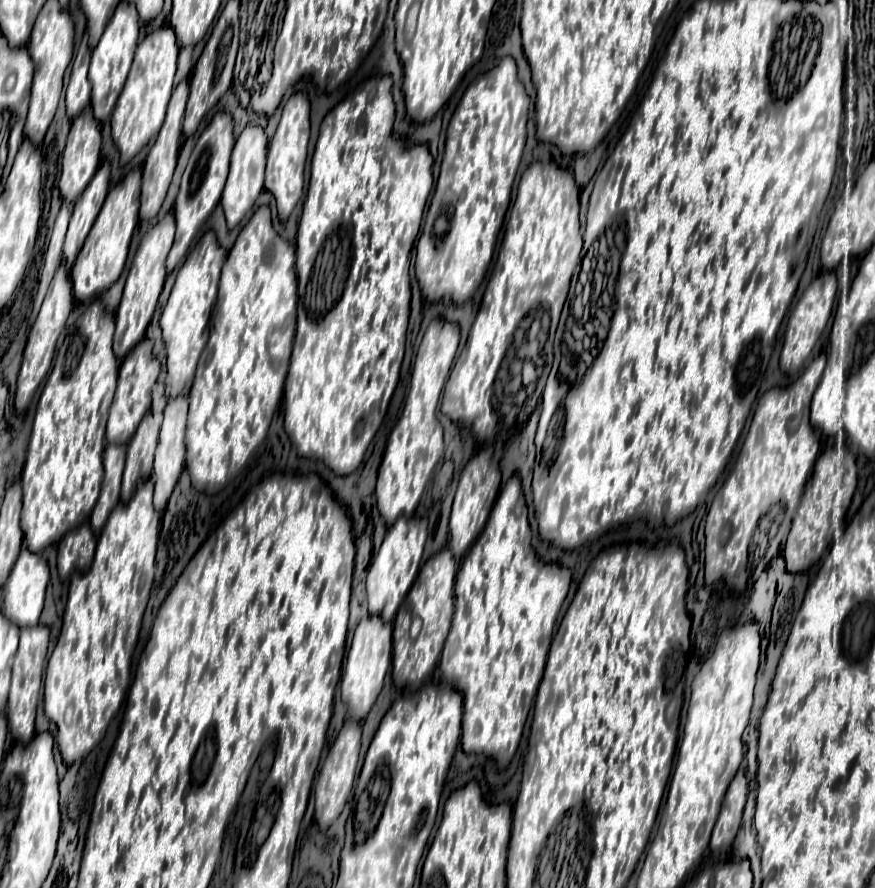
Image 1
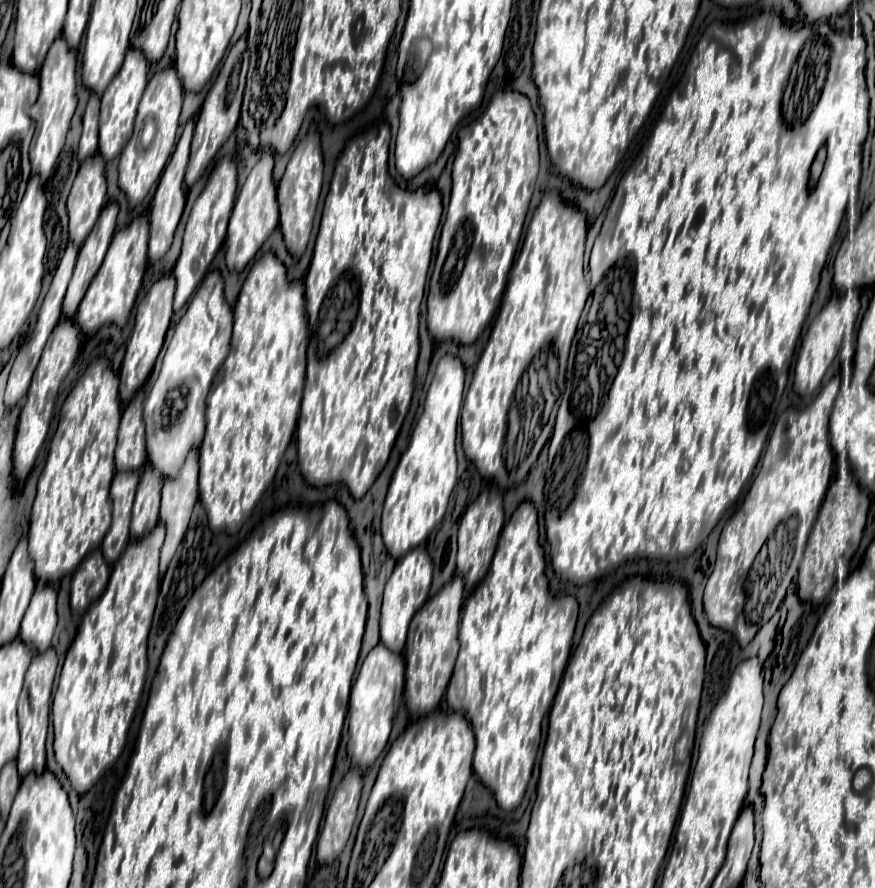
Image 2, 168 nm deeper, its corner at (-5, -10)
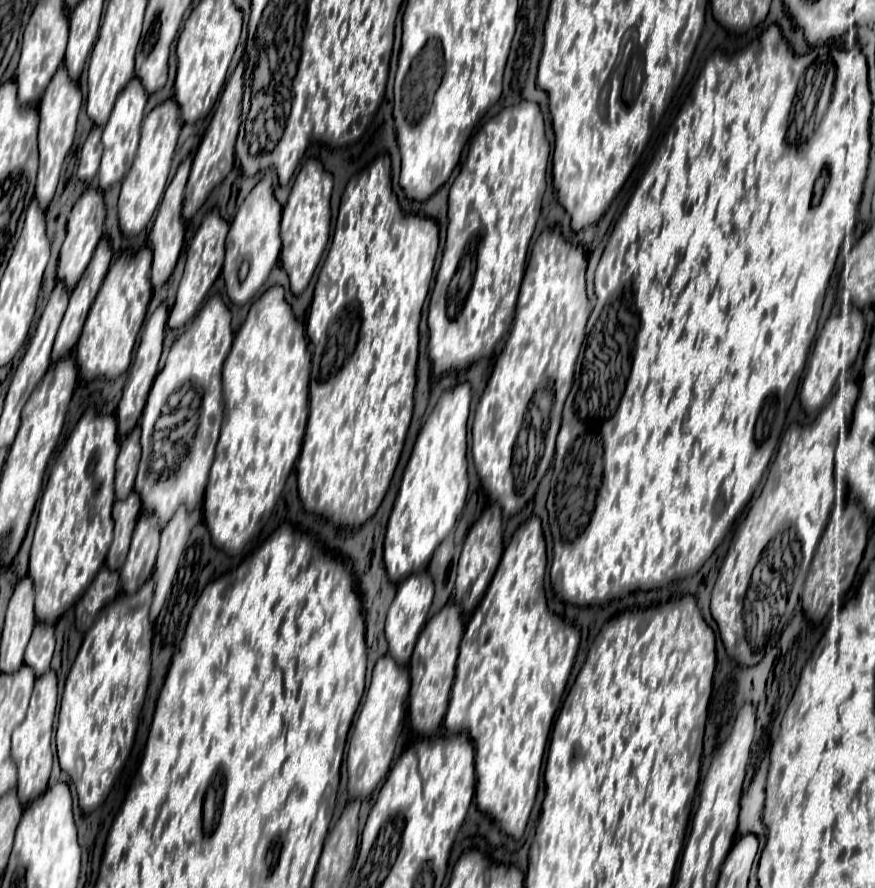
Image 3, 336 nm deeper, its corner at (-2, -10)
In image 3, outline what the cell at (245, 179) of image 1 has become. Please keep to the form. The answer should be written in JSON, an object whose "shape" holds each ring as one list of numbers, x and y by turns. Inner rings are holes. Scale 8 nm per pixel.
{"shape":[[265,173,265,177,255,185,255,189,237,209,235,221,231,223,227,235,227,257,223,265,223,279,227,295,235,305,243,307,245,303,249,303,265,285,271,269,275,267,281,253,279,225,281,225,281,205,273,197,271,175]]}

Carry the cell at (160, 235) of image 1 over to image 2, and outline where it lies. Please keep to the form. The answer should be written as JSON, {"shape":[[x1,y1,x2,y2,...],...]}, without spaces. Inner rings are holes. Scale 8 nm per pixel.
{"shape":[[164,275,162,279,158,279,156,283,150,285,150,289,146,291,146,297,138,303,134,329,128,339,126,355,124,355,124,361,120,367,120,397,124,403,128,403,134,397,134,393,140,389,140,385,146,381,146,377,150,375,150,371,154,367,154,361,160,353,166,329,172,319,172,297,174,297,174,277]]}

